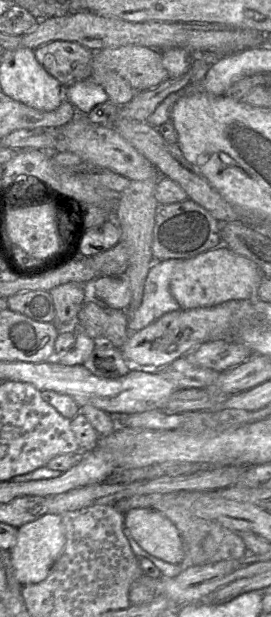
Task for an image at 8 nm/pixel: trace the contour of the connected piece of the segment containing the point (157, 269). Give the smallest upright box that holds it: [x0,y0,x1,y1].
[128,258,182,332]

